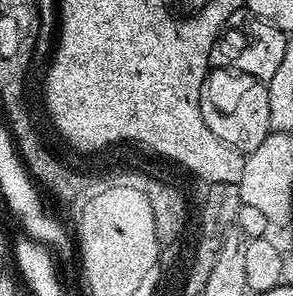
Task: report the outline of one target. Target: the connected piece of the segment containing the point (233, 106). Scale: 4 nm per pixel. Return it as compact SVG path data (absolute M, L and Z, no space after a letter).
M212 68L200 91L200 109L206 126L210 126L222 142L245 154L257 150L273 131L268 85L250 74L231 72L228 68Z

